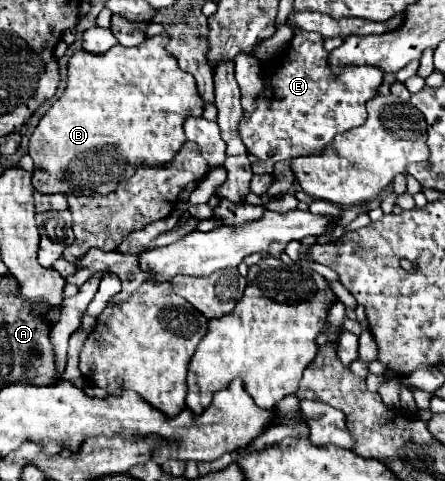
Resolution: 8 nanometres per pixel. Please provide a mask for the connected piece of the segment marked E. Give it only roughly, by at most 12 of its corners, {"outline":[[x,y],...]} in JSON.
{"outline":[[294,31],[240,137],[260,161],[320,153],[364,123],[382,71],[328,69]]}

